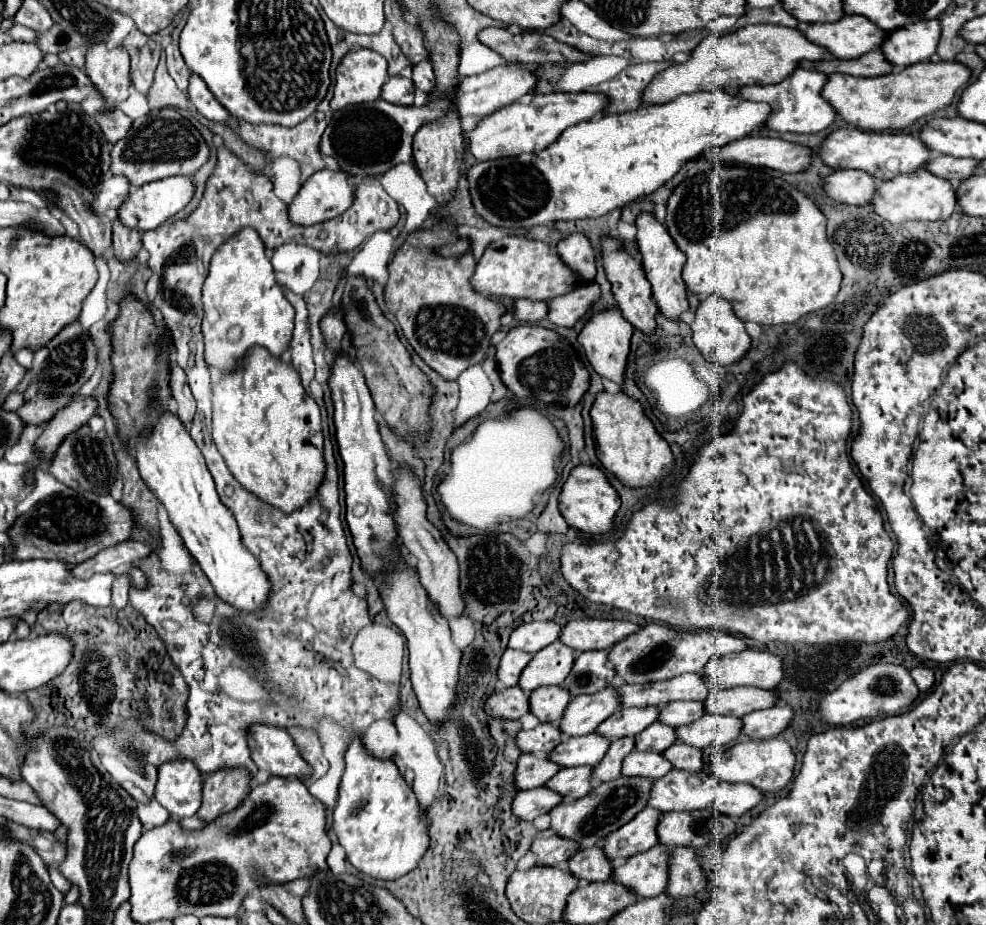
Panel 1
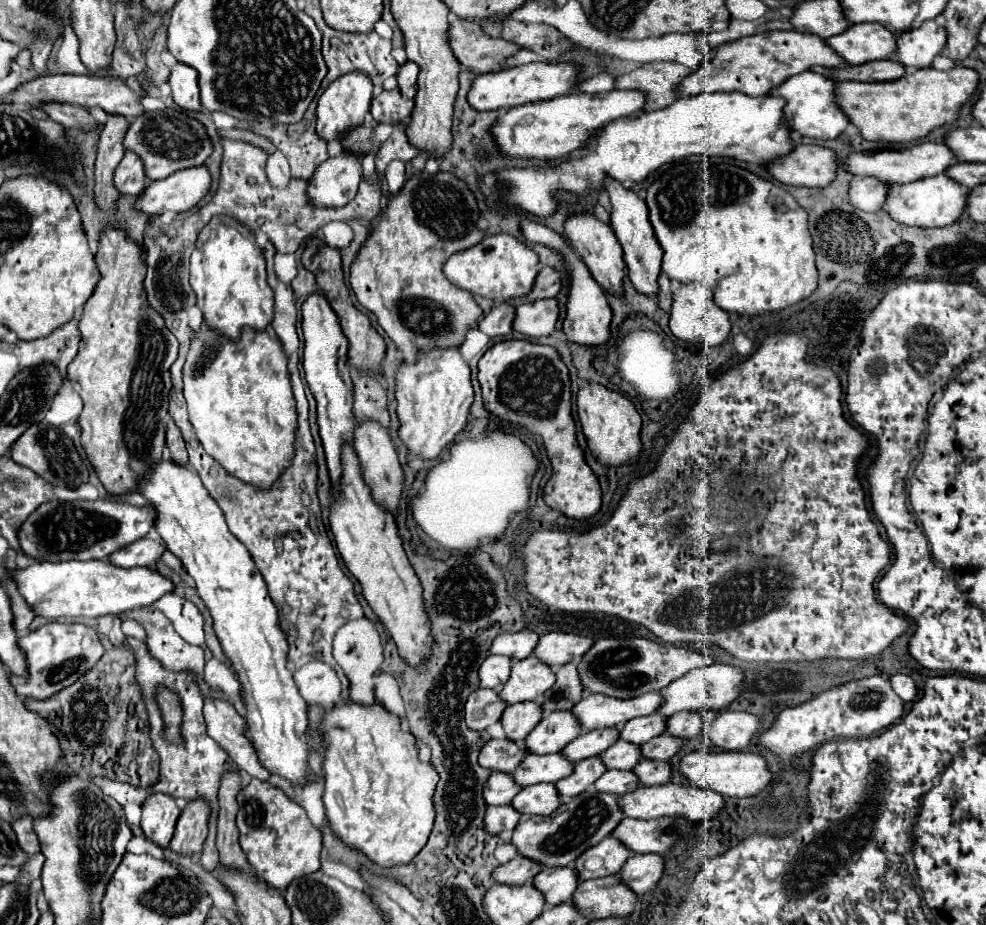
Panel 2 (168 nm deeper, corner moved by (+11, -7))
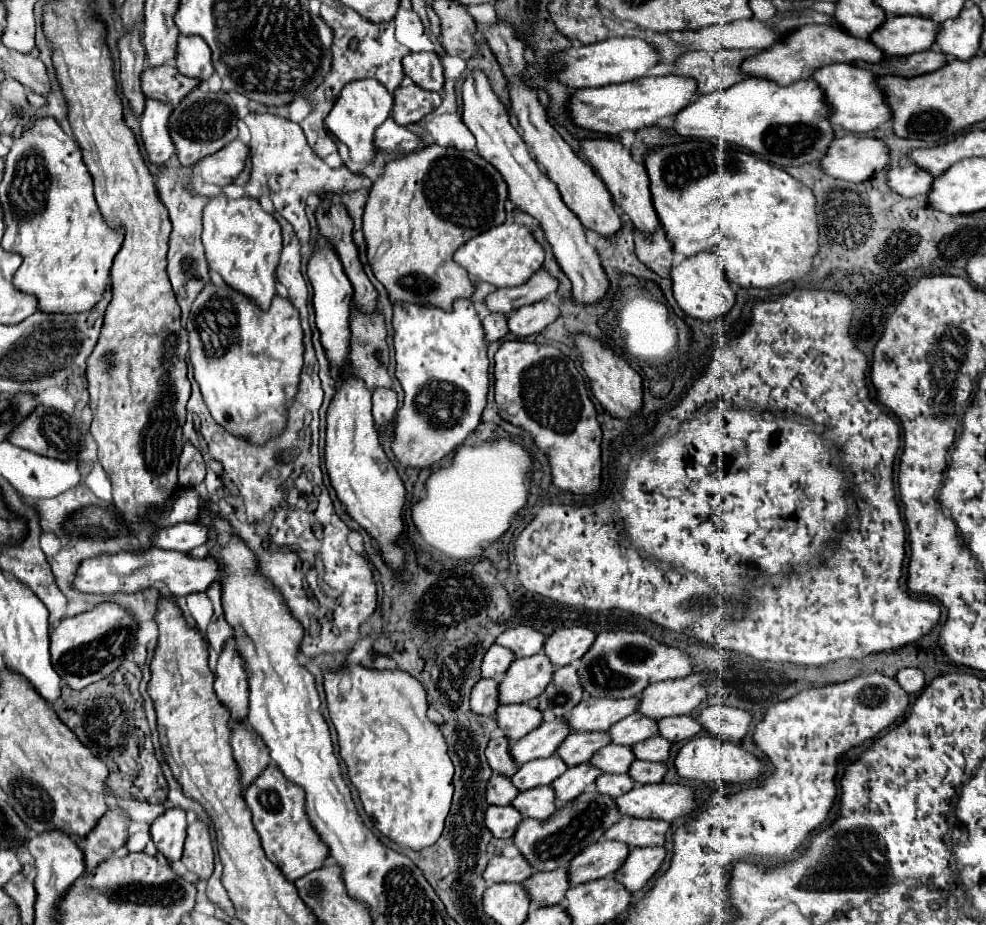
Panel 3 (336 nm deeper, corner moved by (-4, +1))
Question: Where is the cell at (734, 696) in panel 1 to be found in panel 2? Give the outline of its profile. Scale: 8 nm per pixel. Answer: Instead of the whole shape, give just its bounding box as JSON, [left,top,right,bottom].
[666,711,704,739]

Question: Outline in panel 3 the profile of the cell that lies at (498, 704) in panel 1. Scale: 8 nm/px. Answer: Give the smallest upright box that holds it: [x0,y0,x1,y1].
[471,679,497,715]

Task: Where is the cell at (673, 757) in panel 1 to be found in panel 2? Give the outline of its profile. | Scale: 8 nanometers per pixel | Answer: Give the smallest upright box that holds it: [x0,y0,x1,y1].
[634,761,672,785]

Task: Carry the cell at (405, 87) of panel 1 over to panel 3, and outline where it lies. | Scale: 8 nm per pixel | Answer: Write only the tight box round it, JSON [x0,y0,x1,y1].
[391,83,441,125]

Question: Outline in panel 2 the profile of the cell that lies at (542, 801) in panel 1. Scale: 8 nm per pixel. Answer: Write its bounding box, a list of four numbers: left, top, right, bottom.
[484,805,520,833]

